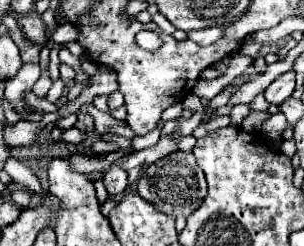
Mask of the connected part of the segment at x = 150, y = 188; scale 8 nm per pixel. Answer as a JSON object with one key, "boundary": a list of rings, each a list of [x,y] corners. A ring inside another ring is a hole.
{"boundary":[[[170,153],[168,157],[152,163],[142,177],[138,179],[138,195],[144,197],[146,201],[150,201],[158,211],[162,211],[164,215],[170,217],[178,217],[178,215],[192,215],[202,199],[206,197],[206,179],[202,169],[196,165],[196,159],[192,153]]]}

